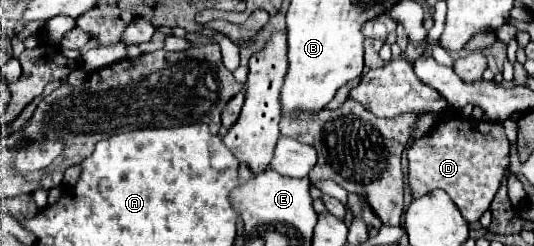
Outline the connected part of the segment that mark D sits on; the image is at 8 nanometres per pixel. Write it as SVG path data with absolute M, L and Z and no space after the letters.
M452 111L438 119L426 137L420 137L410 145L408 163L412 197L422 197L432 189L444 189L460 209L462 217L472 223L488 211L502 185L510 165L510 145L502 123L464 119L460 113Z

